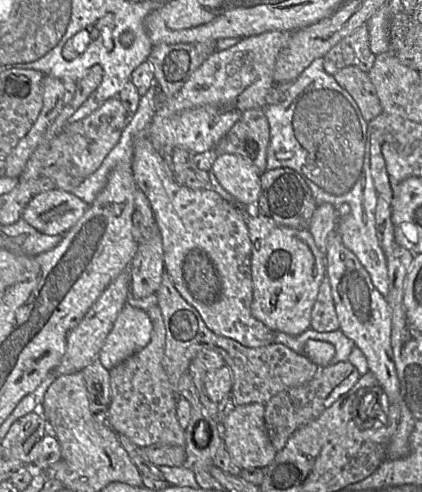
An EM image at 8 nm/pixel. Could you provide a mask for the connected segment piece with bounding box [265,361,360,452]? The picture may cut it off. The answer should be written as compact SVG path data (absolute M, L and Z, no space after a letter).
M341 361L320 367L310 381L287 388L273 396L265 405L265 425L276 451L285 447L288 439L296 430L317 419L341 395L347 393L359 378L360 374L355 366L348 361Z

